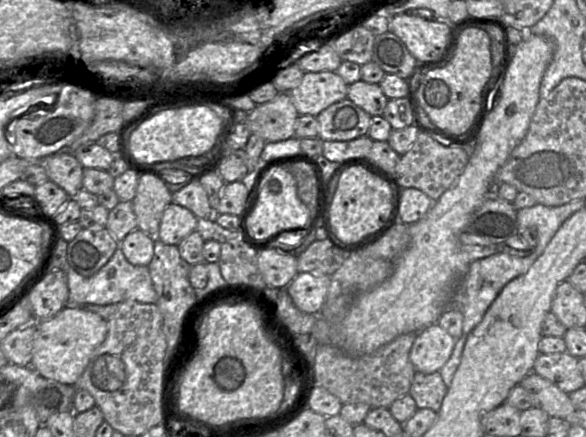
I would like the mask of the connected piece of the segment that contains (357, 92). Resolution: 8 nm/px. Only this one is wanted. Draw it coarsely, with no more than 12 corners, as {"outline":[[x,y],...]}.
{"outline":[[379,84],[348,85],[347,98],[371,117],[389,100]]}

